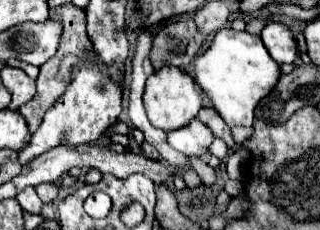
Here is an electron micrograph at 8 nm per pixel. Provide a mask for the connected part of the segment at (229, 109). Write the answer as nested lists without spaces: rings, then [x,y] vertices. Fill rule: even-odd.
[[[219,29],[211,47],[195,59],[195,83],[205,91],[215,111],[225,119],[229,127],[251,127],[253,111],[257,103],[275,87],[279,79],[279,65],[271,61],[259,35],[235,29]]]

